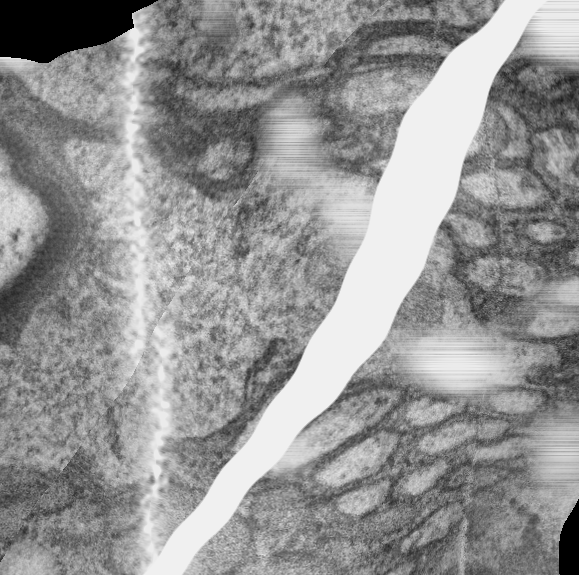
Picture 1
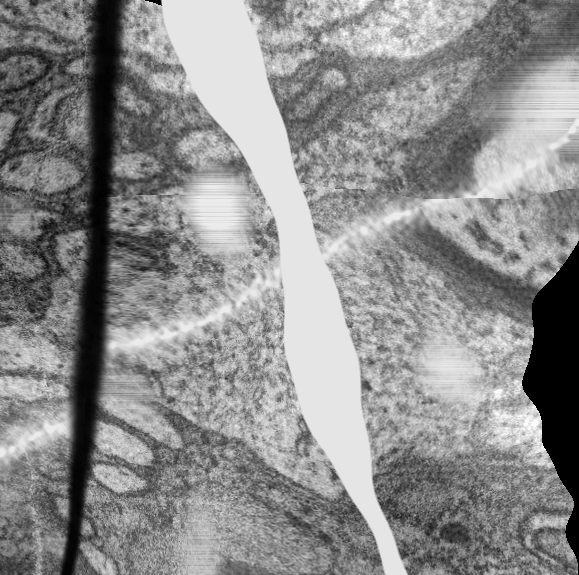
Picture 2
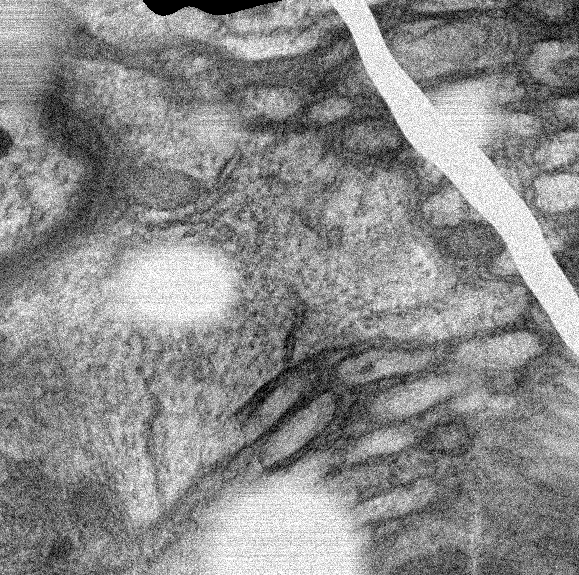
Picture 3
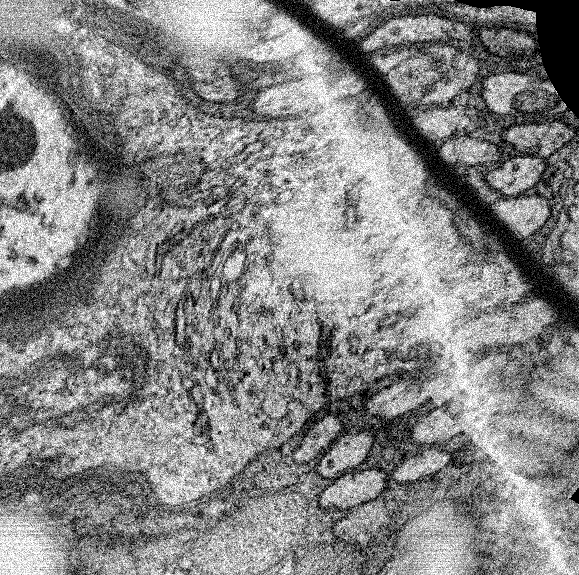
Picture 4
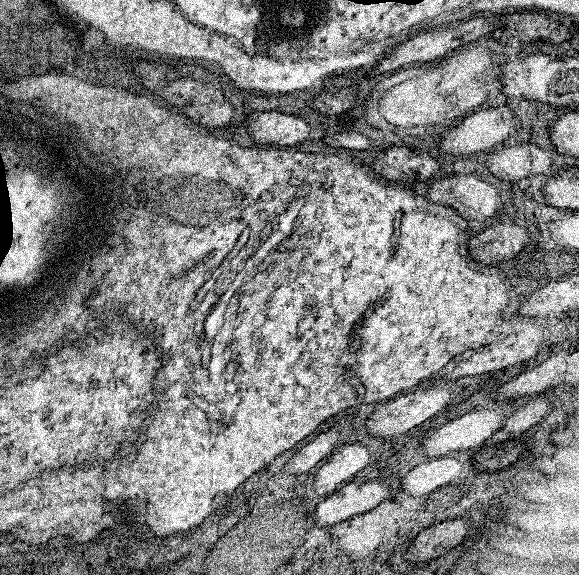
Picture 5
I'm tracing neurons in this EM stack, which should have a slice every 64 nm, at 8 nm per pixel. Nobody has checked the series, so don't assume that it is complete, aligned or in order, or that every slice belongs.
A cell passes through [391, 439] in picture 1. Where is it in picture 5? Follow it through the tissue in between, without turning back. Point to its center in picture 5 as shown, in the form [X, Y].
[348, 459]

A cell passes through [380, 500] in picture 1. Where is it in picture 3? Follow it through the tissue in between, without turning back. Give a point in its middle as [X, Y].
[307, 472]

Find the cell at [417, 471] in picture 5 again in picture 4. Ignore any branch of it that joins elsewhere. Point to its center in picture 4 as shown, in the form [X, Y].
[427, 462]

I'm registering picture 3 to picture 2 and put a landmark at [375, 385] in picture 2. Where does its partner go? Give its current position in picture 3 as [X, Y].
[131, 397]

